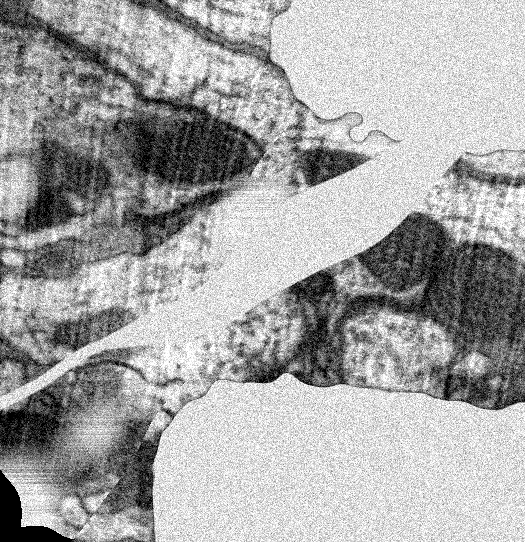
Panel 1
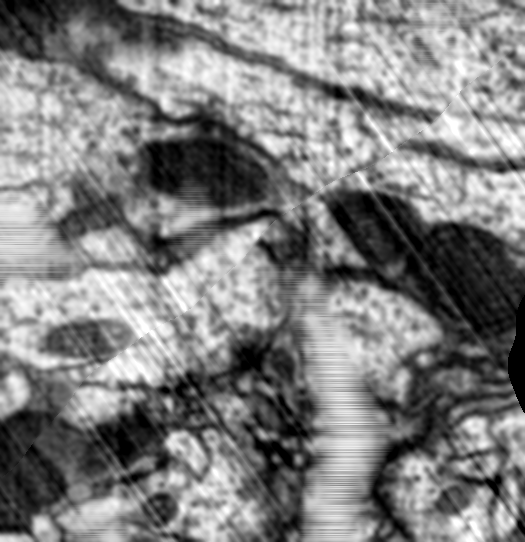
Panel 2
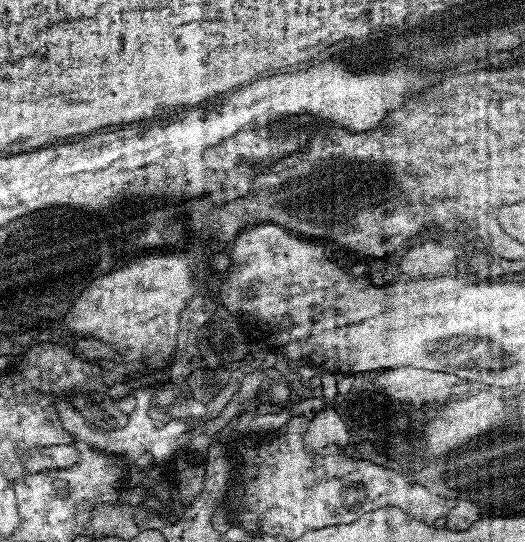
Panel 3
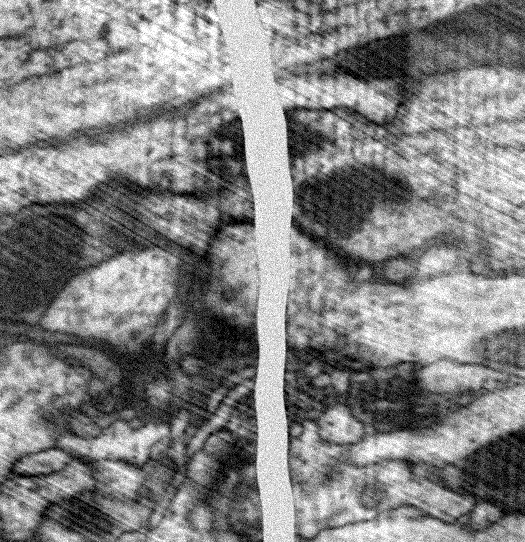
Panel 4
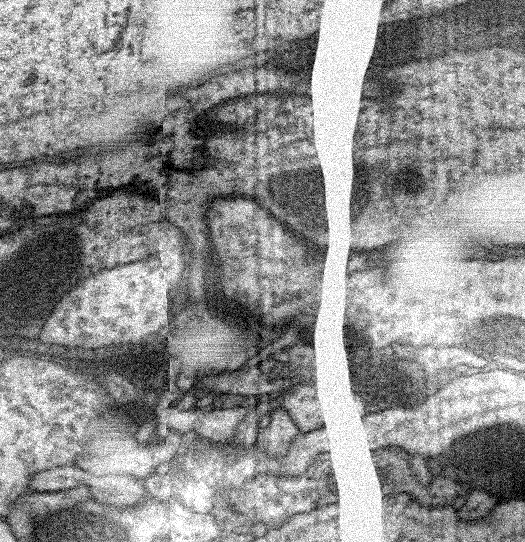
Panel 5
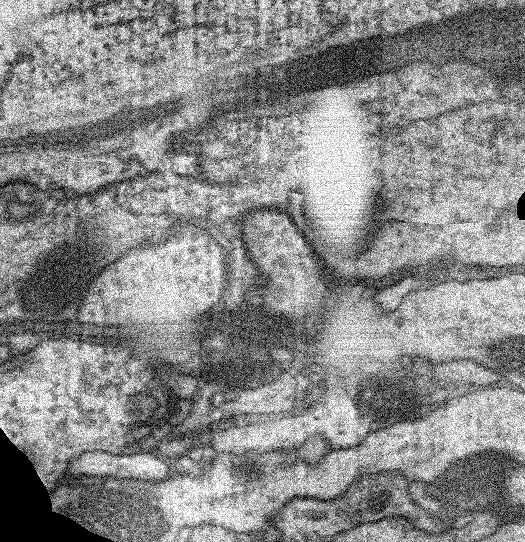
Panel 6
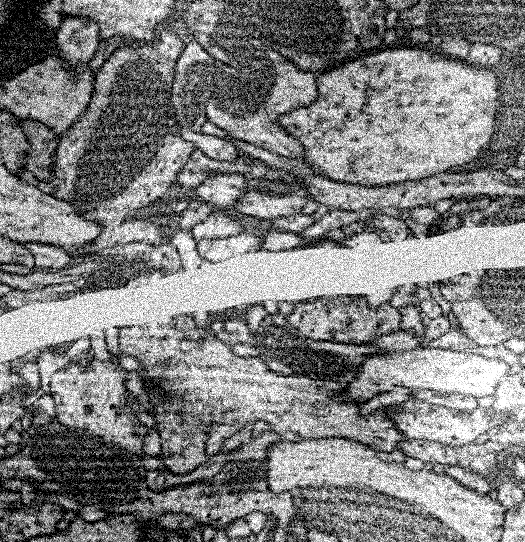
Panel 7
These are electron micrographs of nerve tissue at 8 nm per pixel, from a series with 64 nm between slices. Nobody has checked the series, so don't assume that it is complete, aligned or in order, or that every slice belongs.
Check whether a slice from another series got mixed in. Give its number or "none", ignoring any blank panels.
7

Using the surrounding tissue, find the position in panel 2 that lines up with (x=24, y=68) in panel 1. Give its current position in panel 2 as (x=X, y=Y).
(x=51, y=103)

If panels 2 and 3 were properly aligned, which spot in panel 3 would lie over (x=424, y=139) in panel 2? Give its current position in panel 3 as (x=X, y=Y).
(x=84, y=126)

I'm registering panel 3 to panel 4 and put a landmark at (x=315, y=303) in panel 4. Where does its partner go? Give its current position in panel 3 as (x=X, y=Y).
(x=307, y=304)

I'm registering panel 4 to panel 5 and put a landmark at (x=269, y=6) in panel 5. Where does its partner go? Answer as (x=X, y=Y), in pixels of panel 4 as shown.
(x=314, y=20)

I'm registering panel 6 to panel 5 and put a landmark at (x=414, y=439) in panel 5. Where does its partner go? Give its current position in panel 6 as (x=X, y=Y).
(x=416, y=459)

